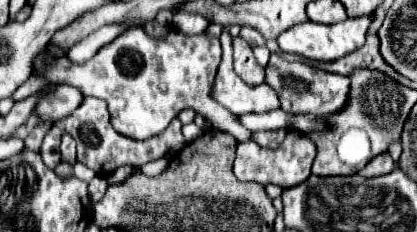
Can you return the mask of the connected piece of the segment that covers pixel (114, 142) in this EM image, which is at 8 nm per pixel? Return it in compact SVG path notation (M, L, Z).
M87 97L79 105L79 109L75 109L69 117L53 123L53 127L47 131L47 135L43 139L43 145L41 145L41 157L43 157L43 163L49 169L55 169L61 163L59 143L61 143L61 135L63 133L71 133L73 139L77 141L77 161L83 163L83 165L87 165L87 167L91 167L97 173L105 171L105 175L109 175L111 171L115 171L121 165L145 165L149 161L155 161L159 157L165 157L167 153L177 153L187 143L185 137L183 137L183 133L181 133L179 119L173 119L169 123L169 127L163 133L159 133L157 137L151 137L151 139L145 139L145 141L129 139L129 137L117 133L111 127L109 111L107 111L105 101L103 99L97 99L97 97Z

